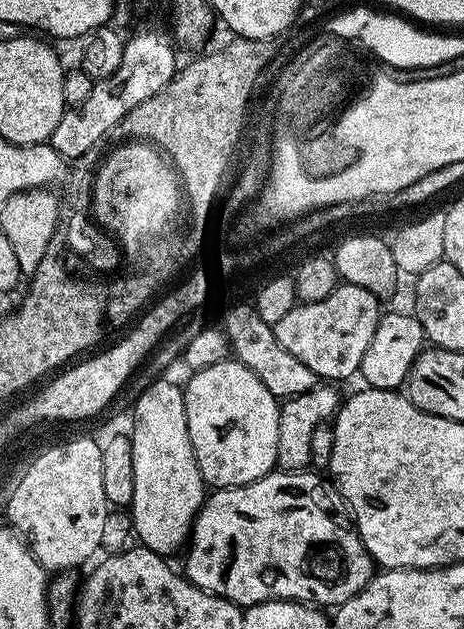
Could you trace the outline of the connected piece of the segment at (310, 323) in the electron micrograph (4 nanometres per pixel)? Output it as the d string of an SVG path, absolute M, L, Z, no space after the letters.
M340 284L321 303L299 303L274 325L277 343L289 351L289 355L301 359L309 371L331 383L340 383L346 377L355 377L361 359L369 348L369 339L377 331L381 316L380 298L356 285Z

